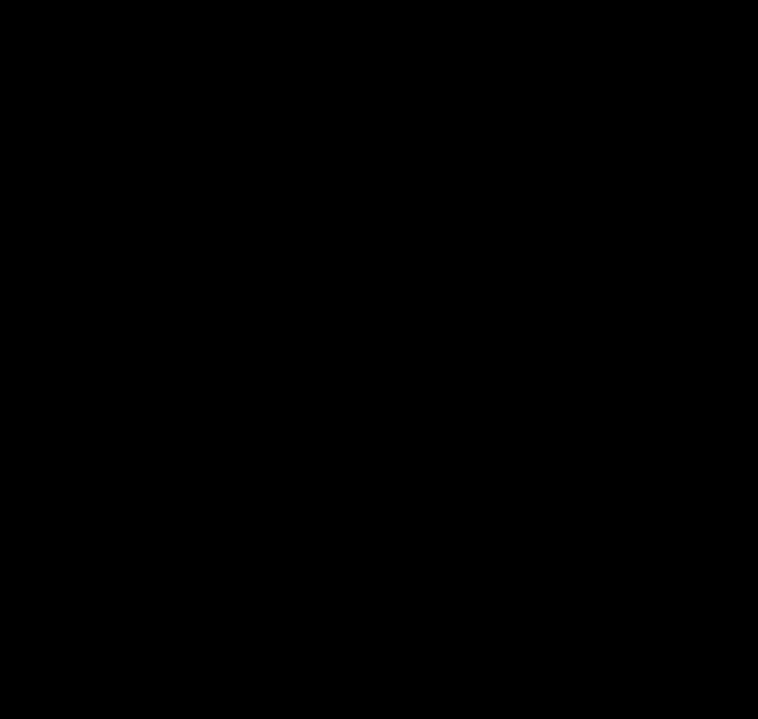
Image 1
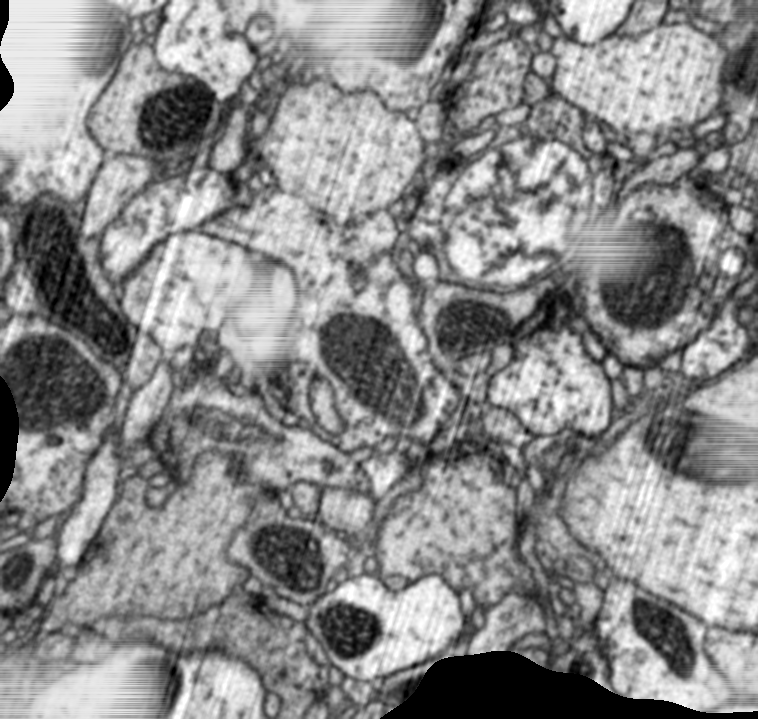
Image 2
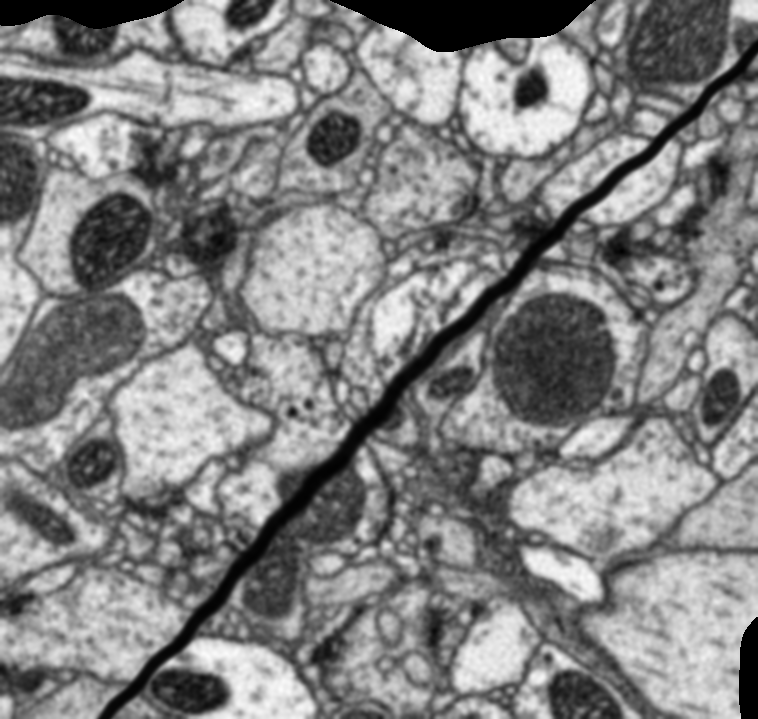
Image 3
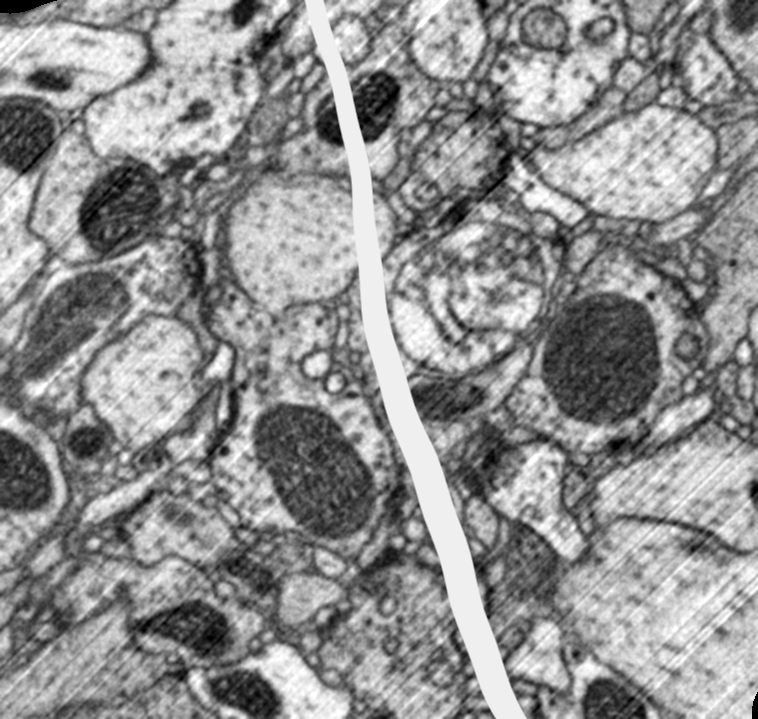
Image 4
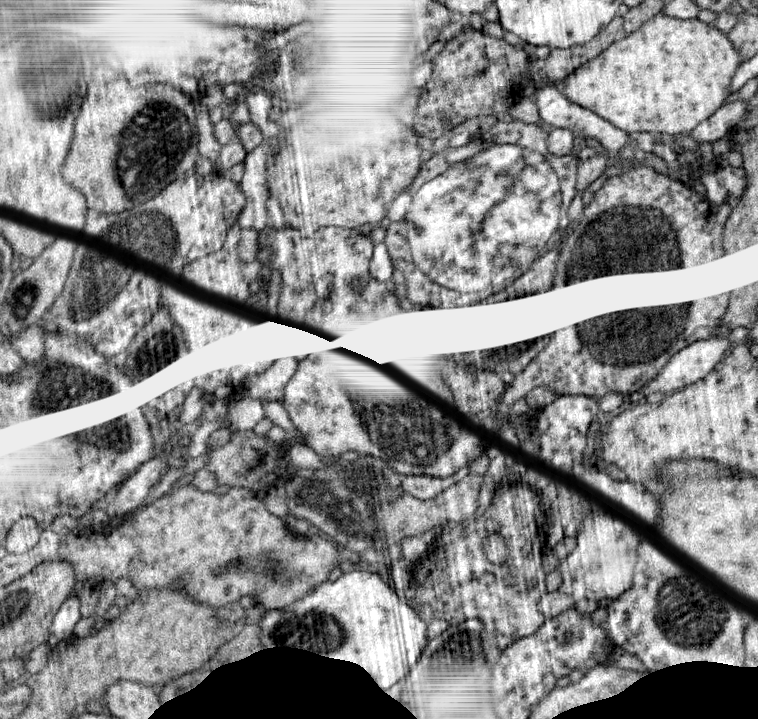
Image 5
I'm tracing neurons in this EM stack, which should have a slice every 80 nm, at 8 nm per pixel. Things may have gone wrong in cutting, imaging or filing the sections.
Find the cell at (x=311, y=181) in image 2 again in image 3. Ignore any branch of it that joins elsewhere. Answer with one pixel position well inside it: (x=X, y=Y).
(x=310, y=271)

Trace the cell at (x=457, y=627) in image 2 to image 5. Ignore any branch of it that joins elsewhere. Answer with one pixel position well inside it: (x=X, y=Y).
(x=356, y=625)

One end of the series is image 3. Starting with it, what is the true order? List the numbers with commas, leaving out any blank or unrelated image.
3, 5, 4, 2

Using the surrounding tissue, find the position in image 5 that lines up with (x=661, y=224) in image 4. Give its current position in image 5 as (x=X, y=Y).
(x=679, y=131)

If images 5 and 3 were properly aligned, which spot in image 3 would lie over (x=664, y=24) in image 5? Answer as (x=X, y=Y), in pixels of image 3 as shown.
(x=623, y=140)

